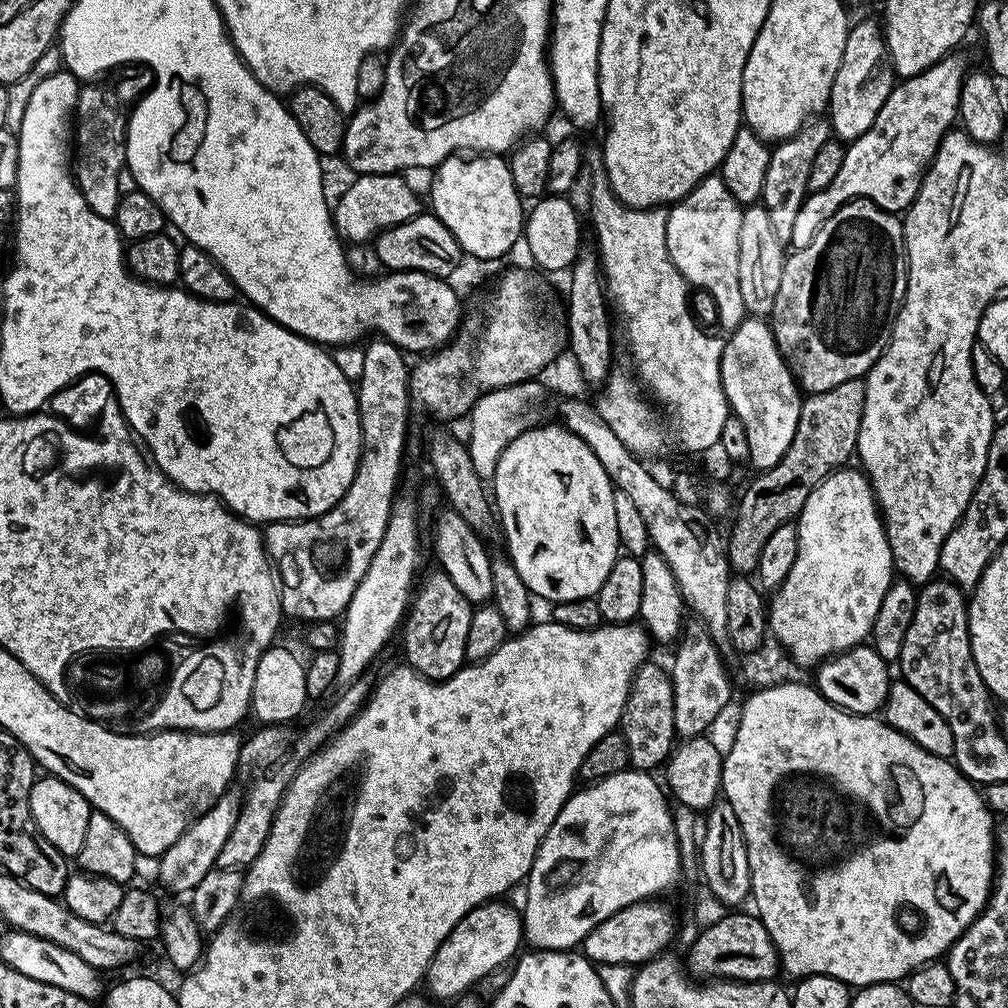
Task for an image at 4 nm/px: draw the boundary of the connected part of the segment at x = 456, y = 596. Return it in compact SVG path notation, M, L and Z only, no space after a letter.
M433 570L411 597L410 607L403 619L404 656L407 667L428 680L448 680L465 667L466 634L470 630L473 605L450 582L444 572Z

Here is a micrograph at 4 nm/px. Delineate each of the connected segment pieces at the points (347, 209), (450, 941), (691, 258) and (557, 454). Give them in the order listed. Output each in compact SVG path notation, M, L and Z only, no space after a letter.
M400 174L357 175L356 181L341 194L340 201L337 204L335 201L332 208L332 222L336 225L336 233L339 234L341 241L349 245L360 244L368 239L371 241L384 229L393 228L421 215L420 200L404 178Z
M504 902L479 904L467 912L462 922L450 930L442 946L438 946L426 973L427 995L433 1001L451 1002L465 995L479 980L486 979L495 968L502 967L508 959L511 961L521 951L520 944L524 940L521 913L517 909L515 912L508 904L500 903Z
M718 174L707 176L667 209L666 246L674 266L693 289L701 288L716 307L716 320L731 334L746 319L738 287L738 233L744 208Z
M553 422L553 424L546 425L545 428L539 428L539 426L528 428L522 434L512 437L510 444L502 450L502 454L496 459L496 472L490 477L490 492L494 497L494 508L498 513L498 523L502 529L502 536L508 539L506 555L531 595L536 598L541 596L542 599L548 600L547 602L558 604L595 597L597 590L602 586L602 582L606 582L606 574L610 574L610 566L614 566L621 546L618 538L618 521L614 518L616 489L613 488L612 479L606 474L606 470L602 470L602 462L598 462L598 458L594 458L594 450L590 450L590 446L586 446L586 442L582 442L582 438L578 438L578 434L574 434L559 423Z

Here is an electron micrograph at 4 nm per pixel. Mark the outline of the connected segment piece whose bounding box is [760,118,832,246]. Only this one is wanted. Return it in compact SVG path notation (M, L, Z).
M813 118L807 124L802 125L788 140L781 140L772 148L770 166L766 166L766 182L762 182L762 194L760 200L764 205L766 214L770 217L770 223L774 234L778 236L778 242L785 246L791 245L794 234L794 218L798 218L798 210L802 210L804 200L810 195L808 183L810 182L810 166L814 166L814 154L822 150L822 146L832 136L832 125L827 119Z

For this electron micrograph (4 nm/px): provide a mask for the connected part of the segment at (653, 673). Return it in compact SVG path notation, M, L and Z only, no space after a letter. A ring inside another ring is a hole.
M645 662L636 669L618 725L618 731L626 738L626 750L630 750L628 763L636 770L656 770L652 768L659 764L660 767L667 765L678 740L674 726L674 686L671 675L652 663Z

